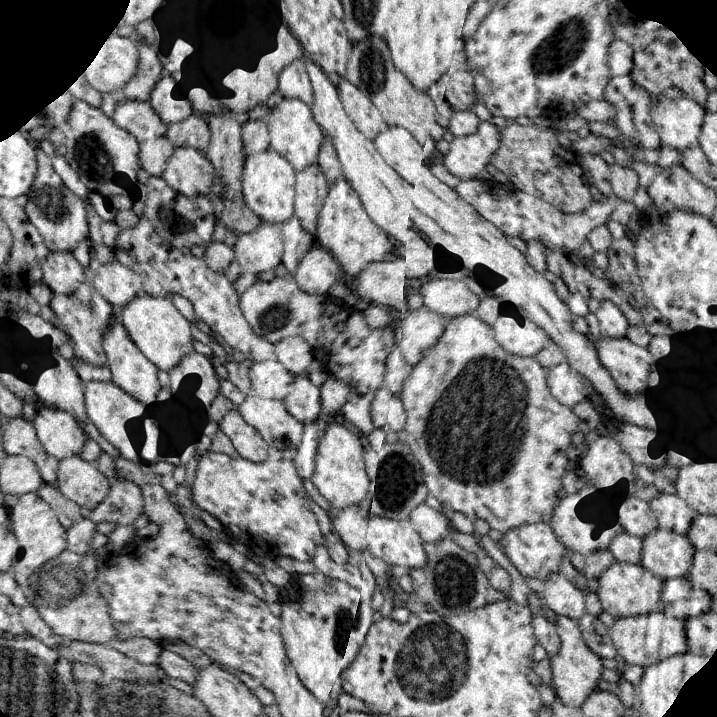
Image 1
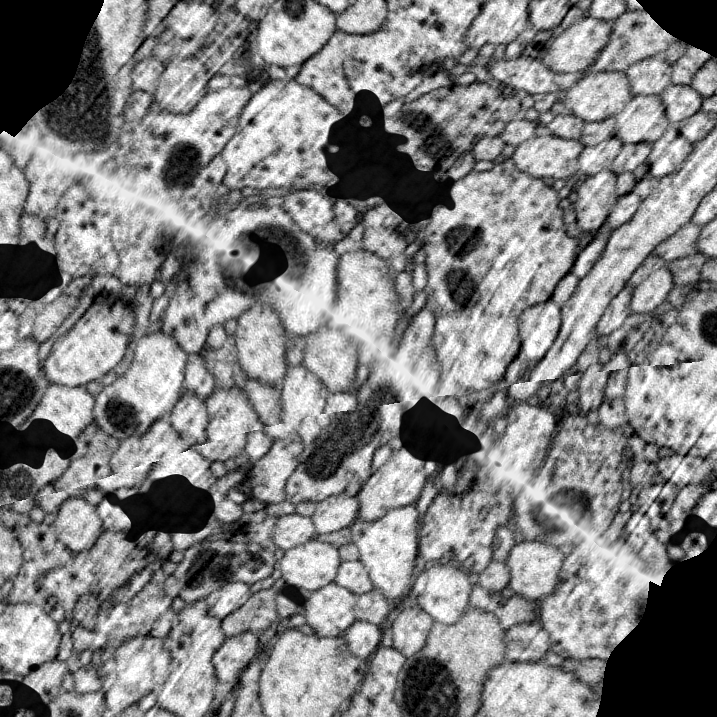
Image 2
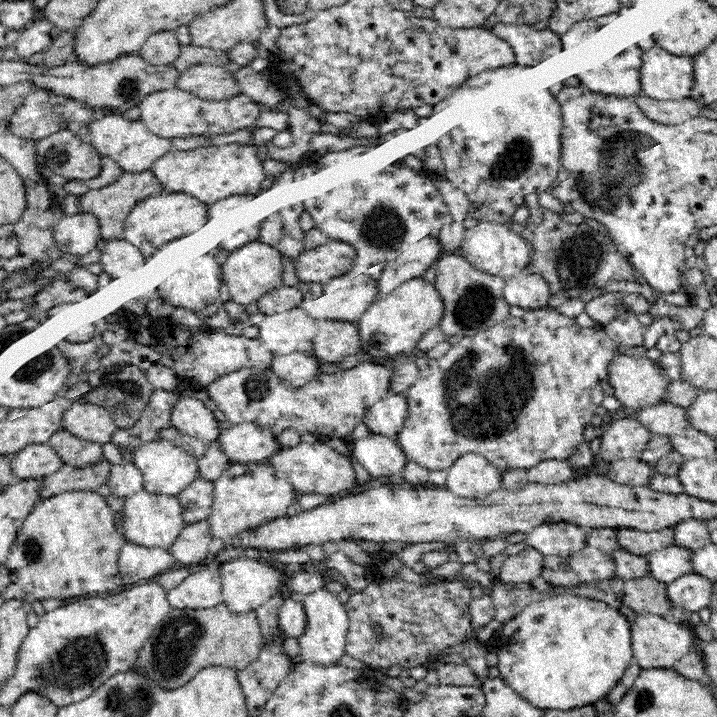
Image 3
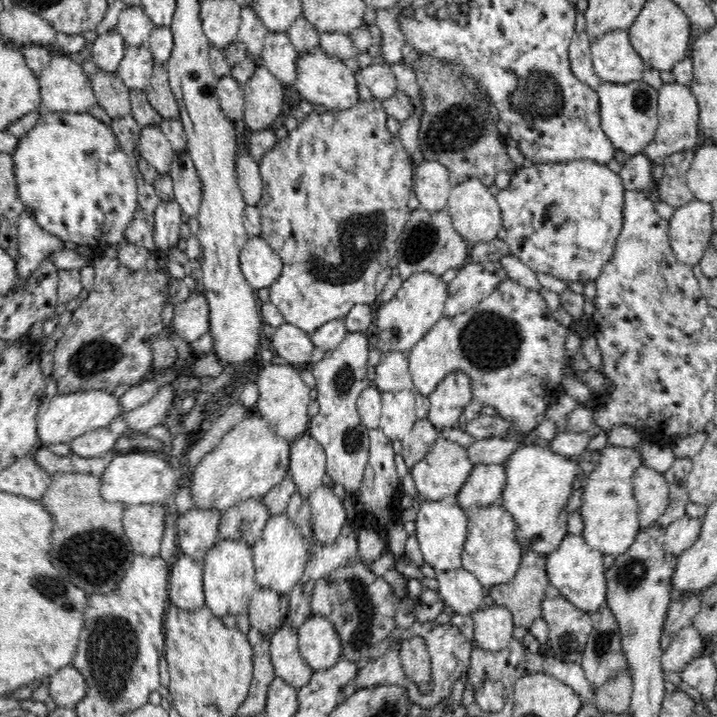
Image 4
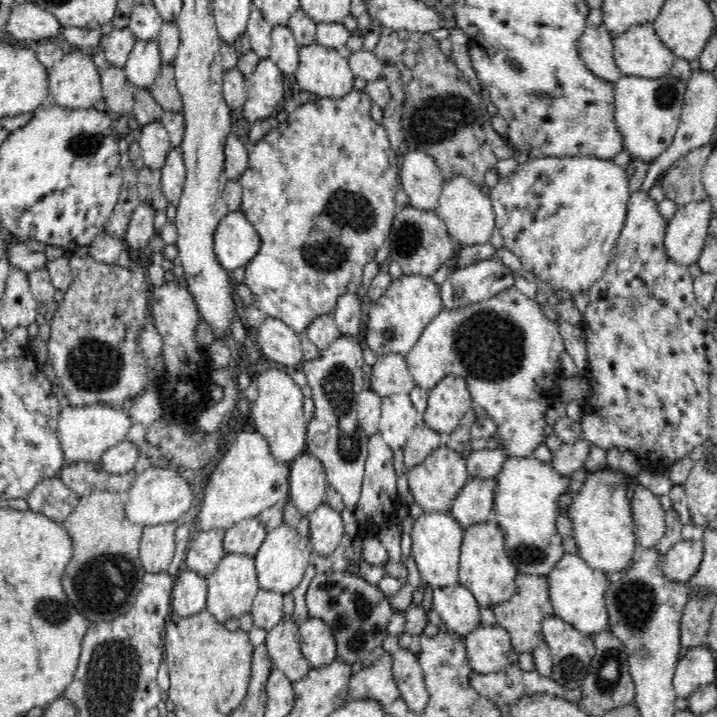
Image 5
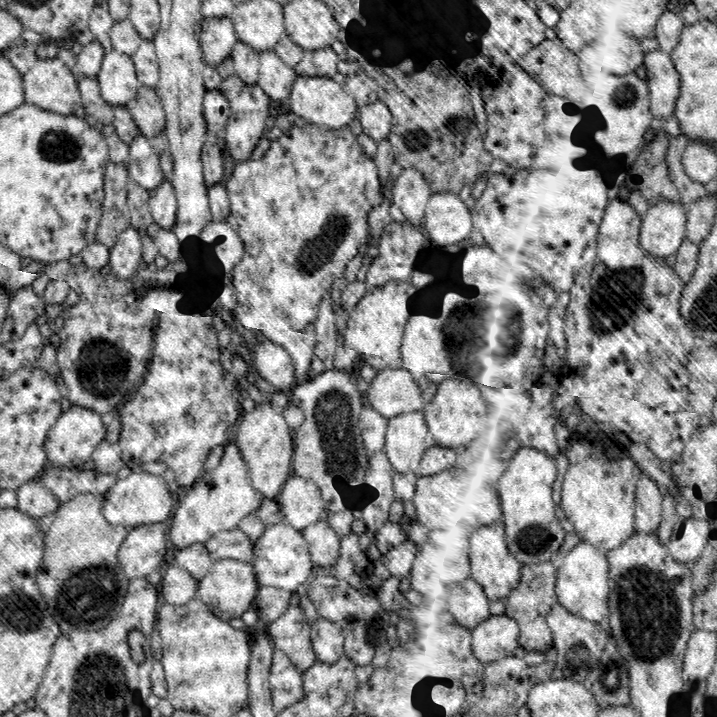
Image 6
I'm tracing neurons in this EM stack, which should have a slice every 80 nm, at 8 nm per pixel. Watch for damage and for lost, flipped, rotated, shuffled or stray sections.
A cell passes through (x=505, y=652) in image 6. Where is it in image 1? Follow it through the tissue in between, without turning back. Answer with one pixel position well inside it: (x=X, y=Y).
(x=62, y=272)

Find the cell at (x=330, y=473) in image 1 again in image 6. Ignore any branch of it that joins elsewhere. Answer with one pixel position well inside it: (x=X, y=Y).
(x=374, y=330)

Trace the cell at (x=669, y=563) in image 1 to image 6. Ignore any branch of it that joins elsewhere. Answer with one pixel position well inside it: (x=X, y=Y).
(x=259, y=23)

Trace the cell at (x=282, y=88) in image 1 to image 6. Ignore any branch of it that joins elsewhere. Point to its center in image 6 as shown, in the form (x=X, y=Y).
(x=177, y=586)

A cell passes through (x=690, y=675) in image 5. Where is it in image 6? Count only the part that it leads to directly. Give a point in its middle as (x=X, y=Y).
(x=700, y=656)

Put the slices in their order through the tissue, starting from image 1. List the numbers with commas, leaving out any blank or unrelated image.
1, 3, 4, 5, 2, 6

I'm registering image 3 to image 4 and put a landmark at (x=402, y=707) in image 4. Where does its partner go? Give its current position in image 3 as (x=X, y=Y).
(x=18, y=332)

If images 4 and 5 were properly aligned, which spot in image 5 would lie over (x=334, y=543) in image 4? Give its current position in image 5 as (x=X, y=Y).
(x=335, y=550)

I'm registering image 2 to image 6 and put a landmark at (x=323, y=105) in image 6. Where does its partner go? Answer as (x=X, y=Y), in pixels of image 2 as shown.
(x=539, y=162)

